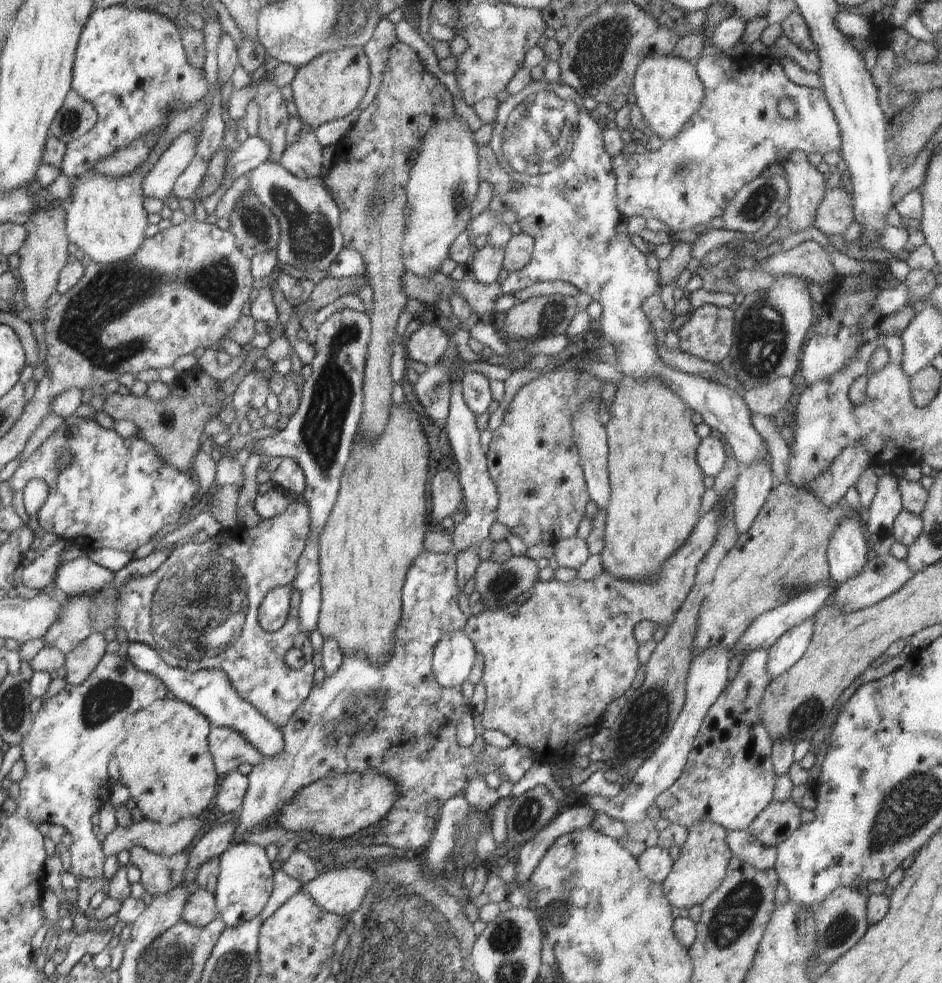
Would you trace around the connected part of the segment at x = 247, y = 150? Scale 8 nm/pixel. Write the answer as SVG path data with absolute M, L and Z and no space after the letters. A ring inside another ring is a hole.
M249 137L230 156L228 160L229 171L235 180L249 171L256 169L260 164L266 163L271 156L270 146L259 137Z

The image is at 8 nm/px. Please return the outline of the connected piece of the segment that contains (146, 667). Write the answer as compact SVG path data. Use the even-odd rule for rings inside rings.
M131 642L128 660L141 672L156 678L174 694L175 699L196 708L211 724L227 727L240 732L240 735L265 758L279 756L285 748L281 730L266 721L247 701L236 694L229 677L219 669L203 669L192 673L187 669L170 667L151 647L143 643Z

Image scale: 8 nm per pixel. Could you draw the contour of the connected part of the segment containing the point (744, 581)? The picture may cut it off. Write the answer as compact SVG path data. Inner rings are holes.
M785 481L772 488L752 527L738 536L712 579L712 591L699 609L691 654L700 655L708 648L732 651L758 616L817 583L832 582L827 545L840 520L852 511L844 501L834 507L823 506L804 487Z

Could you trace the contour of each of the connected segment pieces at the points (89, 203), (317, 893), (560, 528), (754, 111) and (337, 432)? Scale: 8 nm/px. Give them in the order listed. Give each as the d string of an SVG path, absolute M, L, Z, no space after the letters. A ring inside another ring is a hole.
M198 101L194 106L190 106L188 111L170 115L168 126L165 128L163 136L156 142L151 151L150 157L138 168L133 174L124 177L106 177L96 173L94 170L86 172L80 177L74 178L75 184L72 188L72 199L68 205L64 205L65 212L65 234L68 236L69 242L76 244L78 249L82 249L86 258L98 265L112 265L122 263L123 261L132 259L141 245L147 240L146 228L148 224L148 213L144 209L143 203L145 195L141 188L145 175L156 165L158 158L169 148L169 144L173 142L180 134L190 131L192 127L204 116L206 109L210 108L210 104L206 108L205 101Z
M362 865L343 866L338 869L330 869L326 874L319 874L311 882L304 884L300 890L307 893L308 897L316 902L325 912L338 916L350 916L363 902L367 891L373 885L373 873Z
M553 369L542 373L538 379L523 386L514 396L508 406L508 412L504 414L502 425L493 432L487 464L488 473L499 493L496 522L508 527L514 535L522 539L526 547L541 541L553 543L574 537L585 518L585 507L591 500L571 424L571 414L579 409L581 403L575 394L576 382L576 369Z
M712 50L706 51L705 54L697 61L695 65L696 73L700 78L700 81L704 86L704 101L700 106L699 112L696 112L690 121L684 126L684 129L674 138L664 141L664 144L659 150L652 151L650 148L640 149L634 154L624 155L621 153L619 156L612 157L613 174L617 181L617 194L616 204L618 211L625 218L629 218L635 215L641 215L646 220L650 218L656 218L662 220L664 224L667 224L671 229L671 235L676 232L684 232L684 230L693 229L700 224L708 224L716 217L722 217L724 210L728 207L728 204L734 199L734 196L752 180L759 178L762 175L762 171L765 167L771 167L773 165L784 165L789 155L792 152L800 152L804 155L812 153L820 153L824 155L829 152L840 152L841 139L839 127L834 115L834 112L830 109L825 94L818 89L811 89L804 86L796 85L794 82L788 79L783 67L778 59L774 59L772 56L762 57L762 60L750 60L750 64L742 64L742 62L736 62L734 56L730 53L718 53ZM791 98L796 107L796 117L792 119L783 118L778 110L777 106L781 99Z
M344 309L332 314L319 328L316 338L316 358L312 362L312 376L305 380L299 410L291 417L284 430L271 435L256 434L249 446L250 454L269 459L287 457L293 459L303 471L306 487L304 500L311 517L311 535L304 552L297 561L293 588L300 592L298 610L299 628L310 636L317 629L321 610L321 585L319 582L319 549L321 533L327 526L332 508L341 488L341 479L350 459L353 443L359 430L363 408L363 379L371 321L368 314L354 309Z

